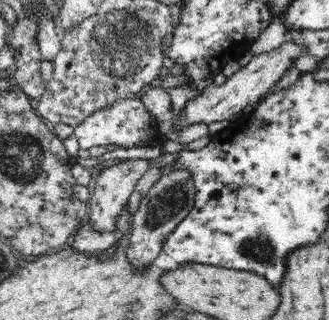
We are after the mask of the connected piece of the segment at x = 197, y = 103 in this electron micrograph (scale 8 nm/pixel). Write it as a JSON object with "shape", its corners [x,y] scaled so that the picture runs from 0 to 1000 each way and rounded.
{"shape":[[[872,125],[821,163],[769,172],[757,197],[729,209],[699,244],[666,247],[644,269],[632,269],[626,281],[614,281],[614,291],[602,294],[596,306],[574,313],[559,331],[559,344],[535,363],[523,406],[547,406],[578,388],[602,388],[608,381],[635,391],[644,381],[690,375],[705,356],[720,350],[733,353],[745,331],[769,328],[809,288],[821,288],[821,275],[894,206],[888,194],[900,194],[924,169],[930,169],[930,147]]]}

